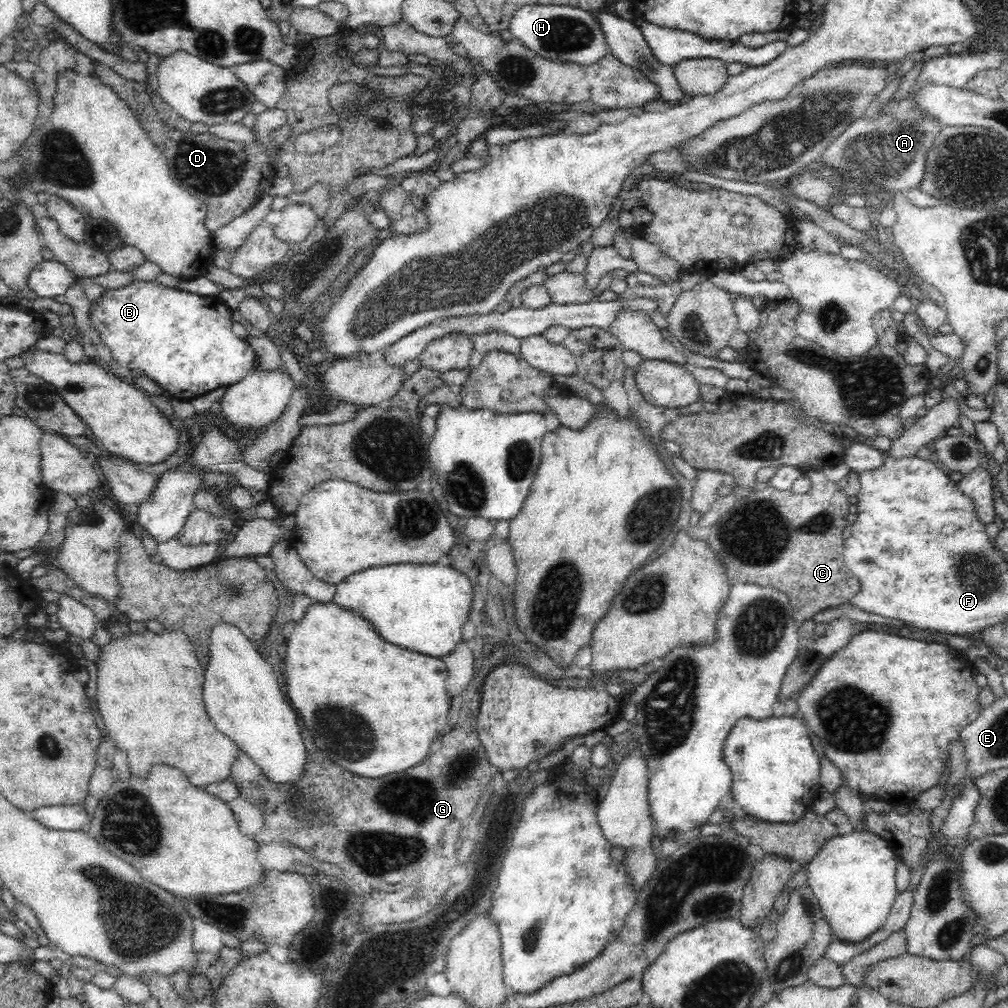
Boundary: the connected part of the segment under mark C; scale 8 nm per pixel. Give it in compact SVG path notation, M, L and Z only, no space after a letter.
M822 470L811 471L807 475L810 488L802 494L794 494L791 490L779 491L770 486L743 493L733 507L710 527L706 540L712 553L726 567L730 587L747 583L784 593L794 609L796 624L802 624L802 620L808 620L822 610L848 603L861 591L859 579L846 567L843 558L843 532L851 523L848 509L851 499L836 482L826 478Z

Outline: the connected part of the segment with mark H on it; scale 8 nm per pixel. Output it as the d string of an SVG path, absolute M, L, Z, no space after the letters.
M528 4L514 12L510 32L522 45L534 53L558 61L576 63L579 66L594 66L605 54L608 46L605 34L593 12L573 6Z

